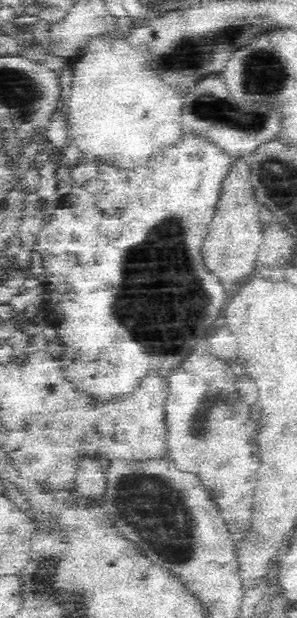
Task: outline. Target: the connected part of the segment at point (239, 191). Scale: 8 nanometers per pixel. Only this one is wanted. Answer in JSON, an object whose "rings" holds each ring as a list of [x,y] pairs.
{"rings":[[[243,157],[236,158],[227,171],[222,182],[219,200],[217,201],[214,215],[209,223],[209,230],[202,247],[203,258],[206,259],[206,268],[216,273],[224,283],[234,283],[240,279],[240,283],[253,273],[255,259],[257,258],[260,245],[263,243],[262,223],[259,219],[260,203],[256,199],[255,189],[251,184],[250,166]]]}

